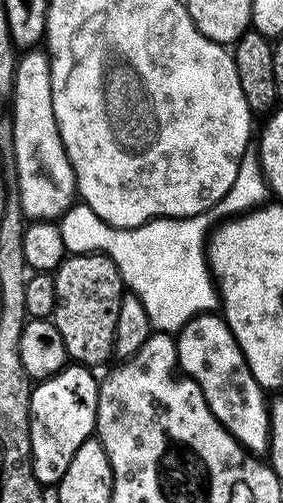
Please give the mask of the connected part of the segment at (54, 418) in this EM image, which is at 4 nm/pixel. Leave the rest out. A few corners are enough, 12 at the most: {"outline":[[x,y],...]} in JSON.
{"outline":[[70,362],[30,389],[30,465],[57,486],[95,435],[100,380]]}

